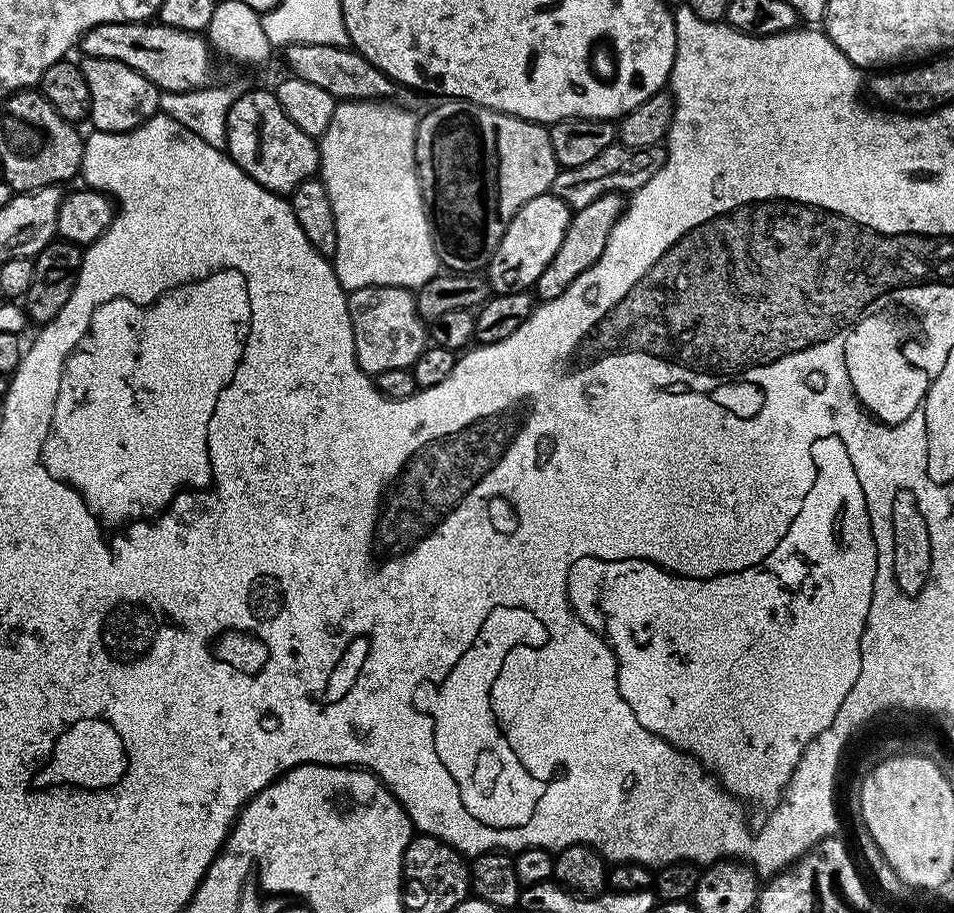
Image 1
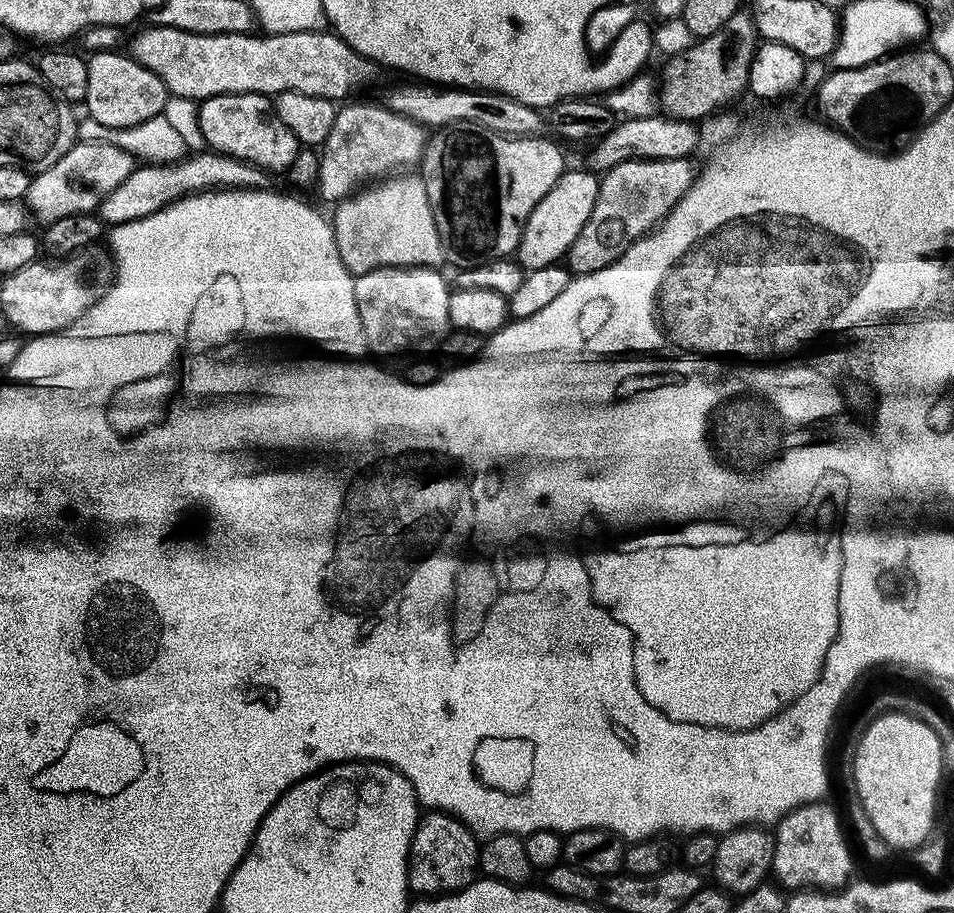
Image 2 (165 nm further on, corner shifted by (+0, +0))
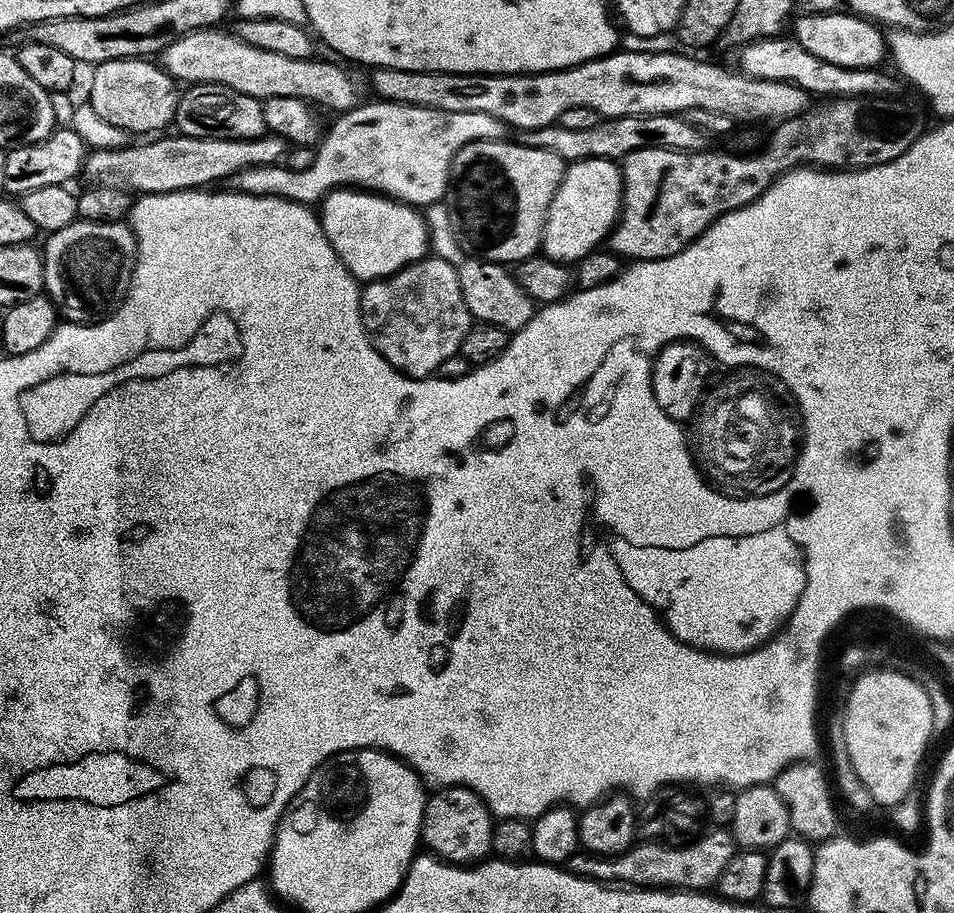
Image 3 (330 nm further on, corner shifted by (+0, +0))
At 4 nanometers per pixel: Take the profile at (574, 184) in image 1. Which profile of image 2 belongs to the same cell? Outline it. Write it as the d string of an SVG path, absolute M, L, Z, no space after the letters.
M663 114L624 118L591 147L587 167L603 174L627 160L687 160L700 147L700 130L691 120L671 120Z

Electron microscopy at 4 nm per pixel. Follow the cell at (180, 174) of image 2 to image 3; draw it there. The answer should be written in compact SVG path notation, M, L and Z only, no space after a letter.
M391 100L375 103L365 102L354 110L339 113L329 128L327 125L310 166L289 168L283 163L250 166L229 176L227 187L247 196L273 196L305 206L319 205L337 188L375 192L413 206L438 204L448 190L454 154L470 142L498 140L506 132L502 121L490 118L490 114L462 114L394 104Z

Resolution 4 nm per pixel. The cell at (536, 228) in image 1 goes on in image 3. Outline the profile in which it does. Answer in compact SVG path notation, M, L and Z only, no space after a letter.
M574 160L565 167L564 177L550 202L544 227L543 255L560 264L571 265L586 254L597 251L607 241L616 221L620 219L620 204L624 200L622 168L614 160Z

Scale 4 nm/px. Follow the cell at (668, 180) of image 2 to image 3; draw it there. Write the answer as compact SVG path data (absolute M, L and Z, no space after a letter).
M837 96L829 99L827 102L813 103L808 111L803 112L802 115L795 116L789 120L781 120L773 128L776 129L773 130L772 137L769 138L768 145L765 146L764 153L762 153L761 156L752 156L756 154L723 156L720 152L712 152L713 150L705 150L703 152L671 152L670 150L647 148L646 150L634 150L634 154L624 157L622 161L624 200L620 204L620 219L616 221L616 225L612 228L606 241L607 247L615 252L617 256L628 262L670 258L674 254L686 250L686 246L693 244L696 239L719 218L719 216L725 216L727 212L733 212L734 210L738 210L742 206L746 206L750 202L757 200L757 198L772 185L772 181L775 180L777 176L786 172L791 172L792 169L804 165L815 166L825 170L855 170L857 168L878 166L879 164L889 164L910 150L912 143L914 143L914 141L916 141L916 139L925 131L926 124L923 124L923 122L920 121L920 112L914 105L899 104L899 102L896 101L896 98L885 98L883 96Z

